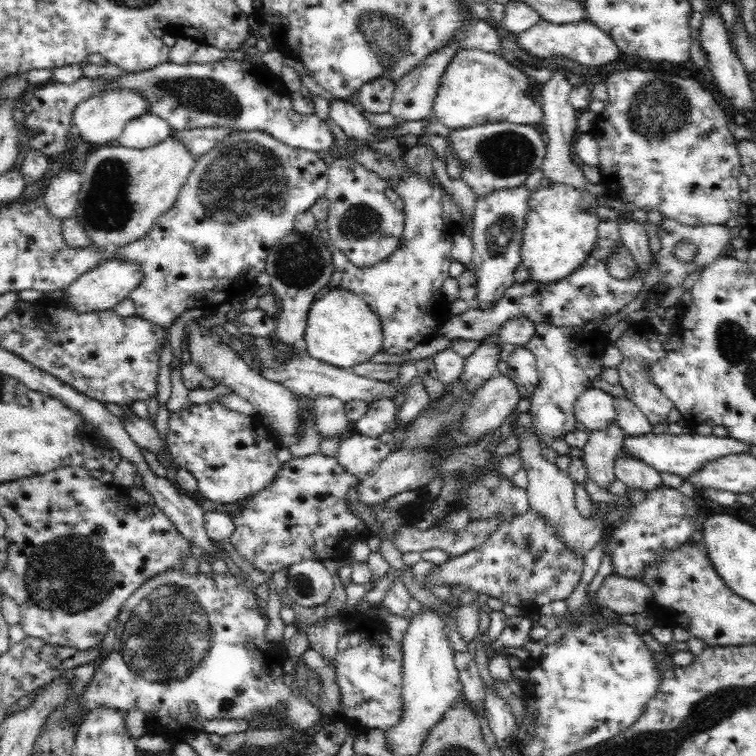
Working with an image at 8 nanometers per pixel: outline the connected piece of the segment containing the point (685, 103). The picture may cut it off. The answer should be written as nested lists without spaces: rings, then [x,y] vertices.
[[[630,68],[612,72],[603,81],[606,85],[606,98],[604,108],[596,116],[593,127],[588,131],[599,146],[599,161],[602,181],[607,189],[606,196],[622,200],[642,209],[658,210],[664,218],[674,218],[690,227],[704,227],[706,224],[722,224],[731,218],[738,217],[740,206],[740,188],[738,177],[743,173],[741,158],[738,152],[738,140],[728,127],[729,120],[724,108],[714,99],[712,92],[708,91],[700,81],[688,76],[676,76],[662,70],[647,70]]]

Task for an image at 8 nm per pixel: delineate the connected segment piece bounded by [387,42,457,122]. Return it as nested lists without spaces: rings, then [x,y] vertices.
[[[448,44],[440,50],[432,52],[424,62],[420,62],[398,82],[394,83],[393,95],[390,108],[387,110],[390,116],[393,116],[397,122],[412,122],[412,120],[423,120],[432,112],[435,92],[438,90],[438,83],[442,71],[449,63],[450,57],[456,54],[457,44]]]

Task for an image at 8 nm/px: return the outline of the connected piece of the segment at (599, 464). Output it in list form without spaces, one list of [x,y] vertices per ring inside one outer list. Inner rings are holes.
[[[616,419],[608,421],[605,427],[589,433],[587,443],[582,448],[587,476],[605,489],[615,479],[613,466],[618,452],[624,448],[626,433]]]

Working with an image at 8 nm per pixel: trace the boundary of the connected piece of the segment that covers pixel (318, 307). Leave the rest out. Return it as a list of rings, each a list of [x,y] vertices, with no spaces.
[[[339,286],[313,301],[306,314],[303,334],[305,349],[312,358],[338,368],[350,369],[353,364],[368,361],[375,352],[380,351],[382,342],[380,321],[368,309],[361,296]]]

